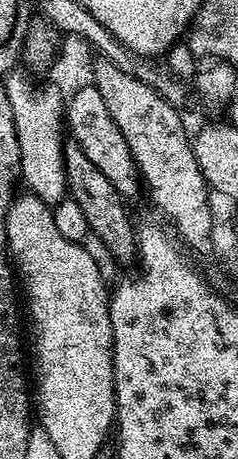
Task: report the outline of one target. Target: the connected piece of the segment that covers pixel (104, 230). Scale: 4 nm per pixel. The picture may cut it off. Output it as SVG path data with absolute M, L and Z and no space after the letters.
M73 140L63 143L64 162L66 172L66 185L69 197L76 200L83 209L84 218L88 220L91 234L100 236L100 240L107 245L112 256L120 264L130 263L137 257L137 229L132 224L130 216L124 205L125 201L121 194L116 192L113 184L109 183L108 176L100 172L100 168L88 159L84 150Z

